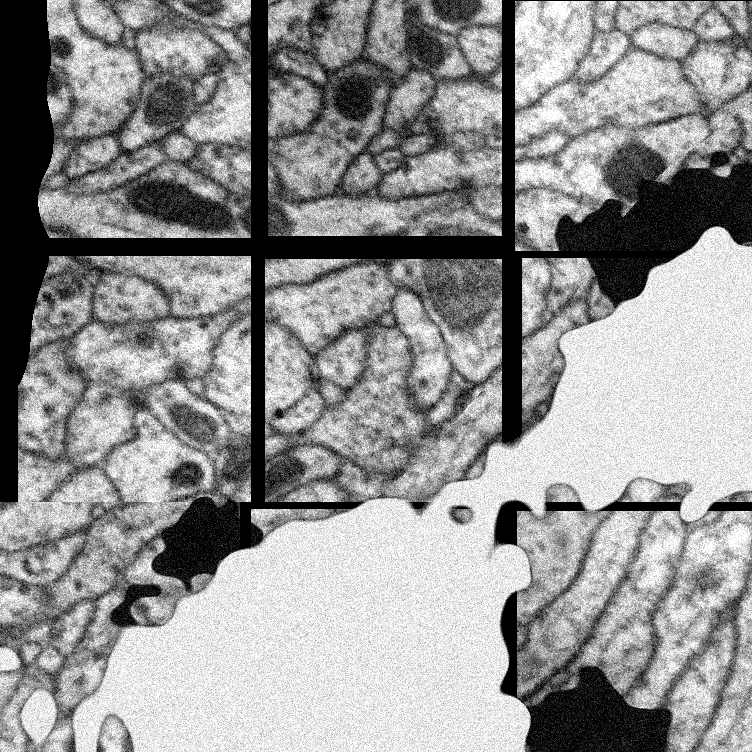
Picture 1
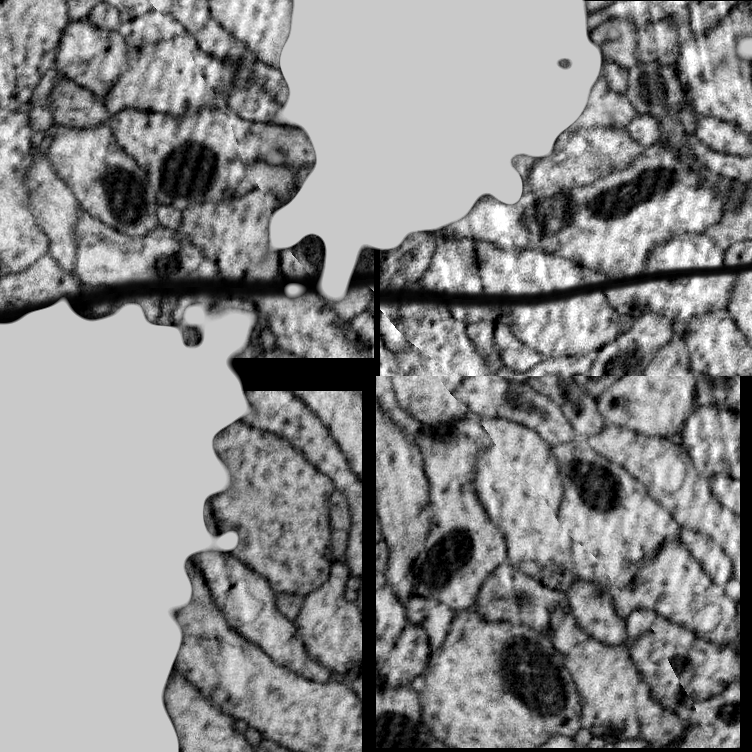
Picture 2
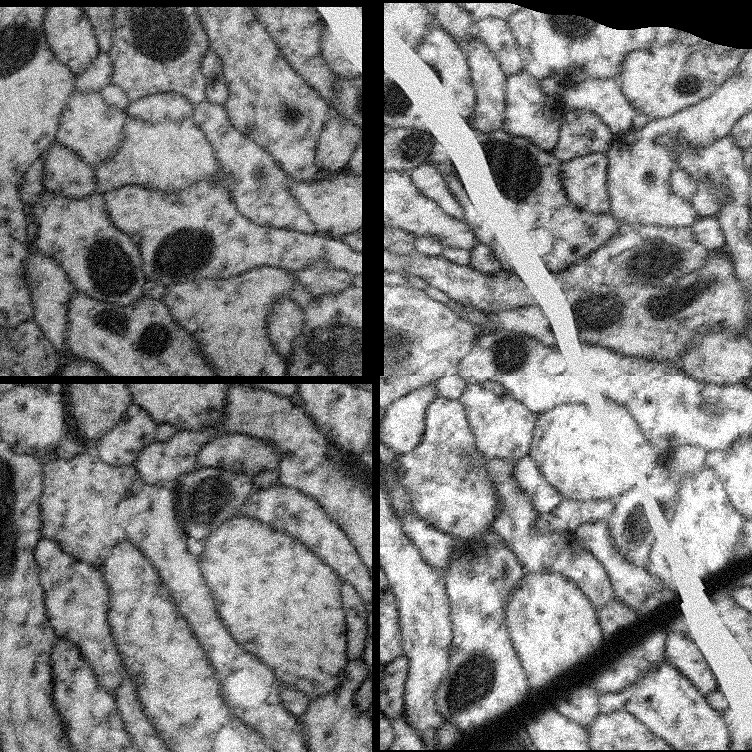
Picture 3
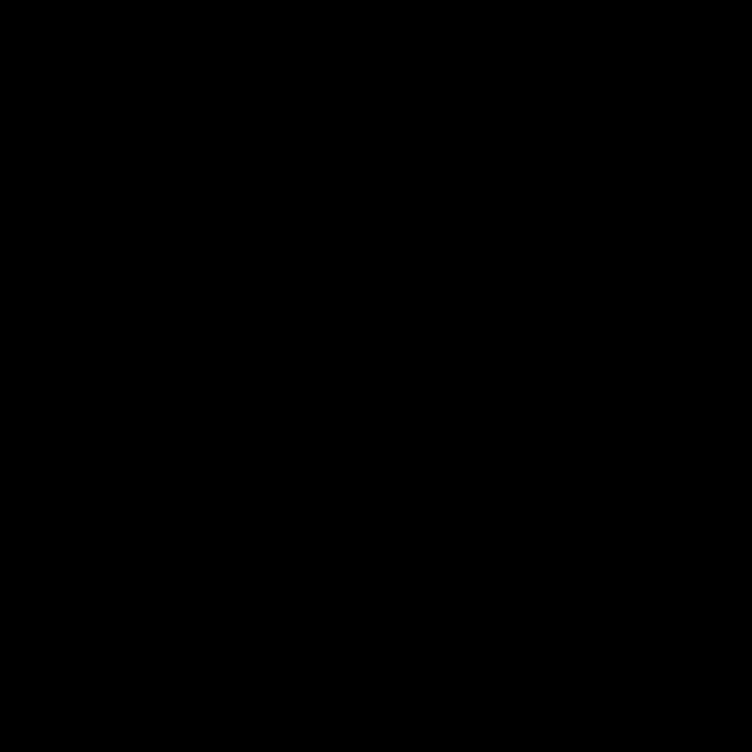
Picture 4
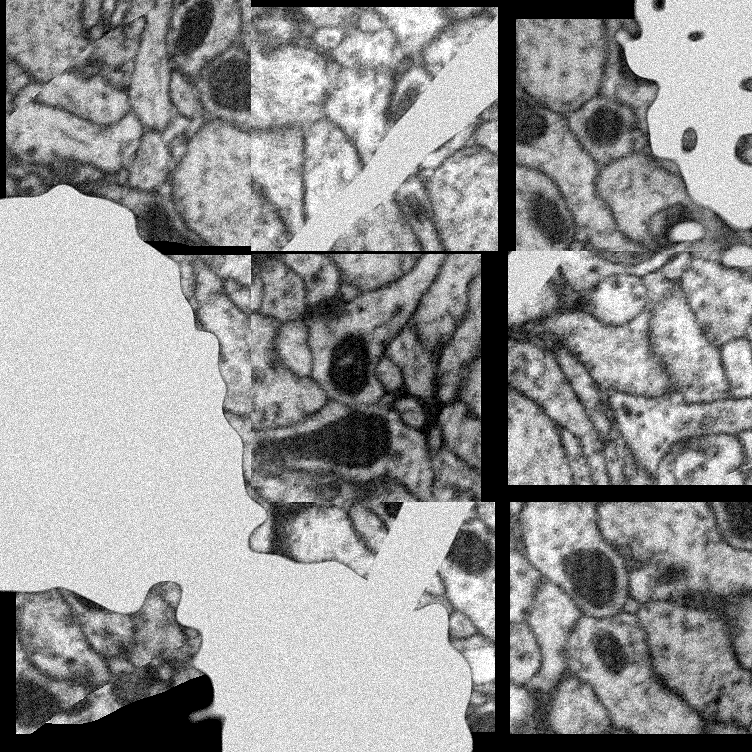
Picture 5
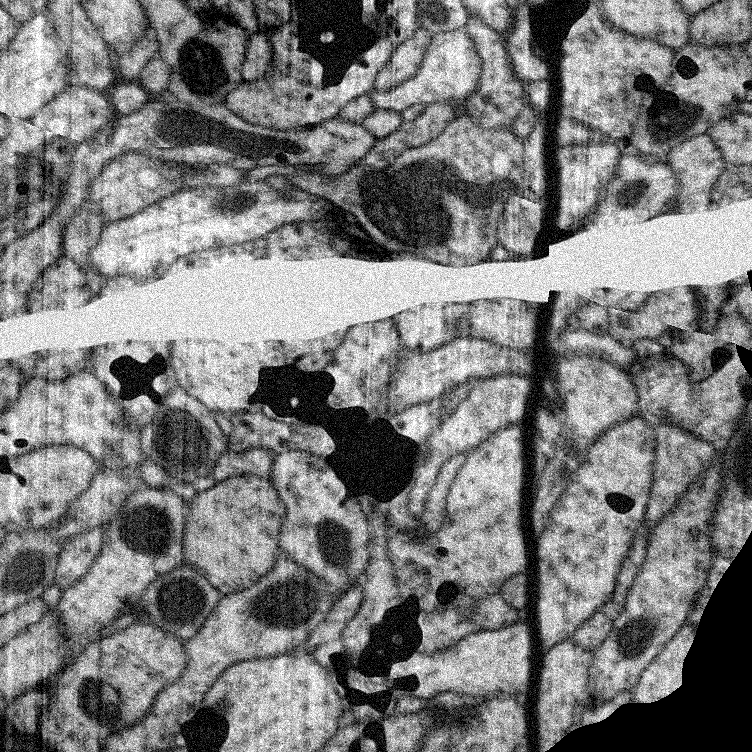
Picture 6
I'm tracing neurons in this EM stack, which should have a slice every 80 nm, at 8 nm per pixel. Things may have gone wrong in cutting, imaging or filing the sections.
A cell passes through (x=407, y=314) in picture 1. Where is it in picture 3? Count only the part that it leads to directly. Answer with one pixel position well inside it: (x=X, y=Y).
(x=401, y=426)

